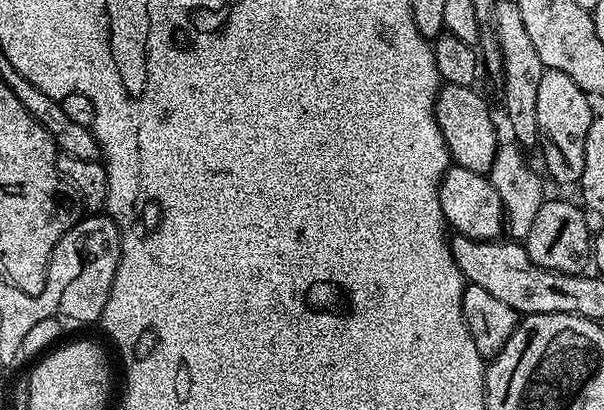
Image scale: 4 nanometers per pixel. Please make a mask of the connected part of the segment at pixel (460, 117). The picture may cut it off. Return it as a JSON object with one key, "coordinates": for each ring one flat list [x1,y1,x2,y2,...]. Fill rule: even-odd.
{"coordinates":[[444,83,436,94,436,120,446,141,449,160,455,166,470,169,470,173,488,175,494,163,498,136,496,123,488,112,488,103,476,90,475,86,459,87]]}

